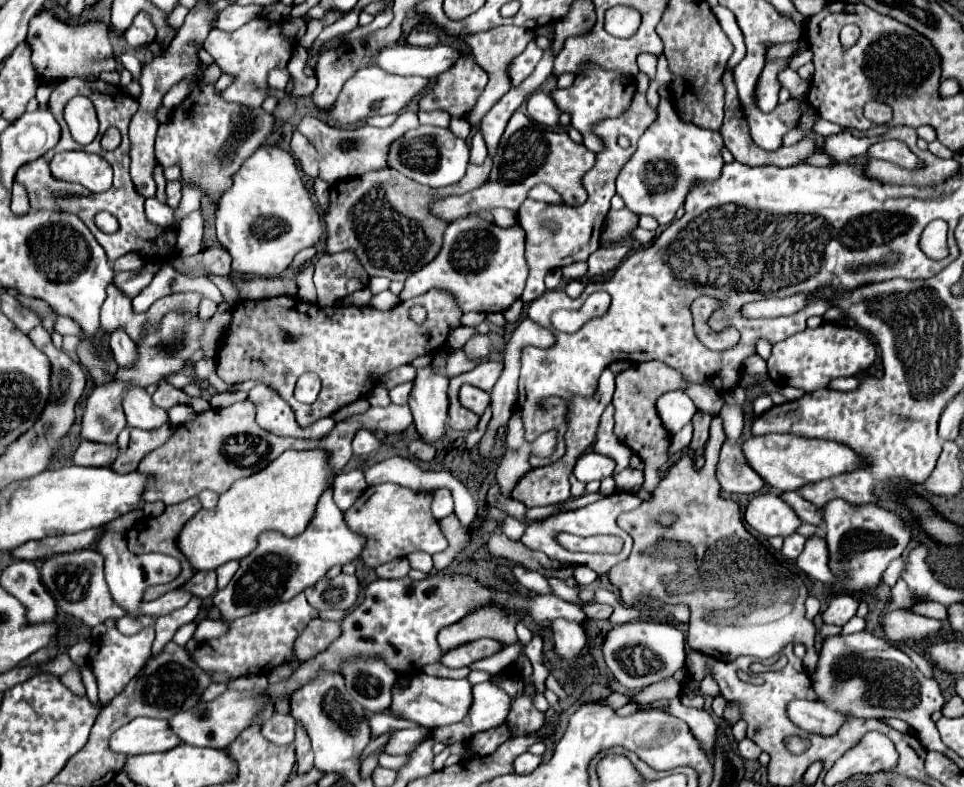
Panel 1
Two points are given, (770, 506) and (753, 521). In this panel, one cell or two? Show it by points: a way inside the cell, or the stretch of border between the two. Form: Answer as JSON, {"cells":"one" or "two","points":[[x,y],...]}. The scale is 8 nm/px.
{"cells":"one","points":[[762,514]]}

